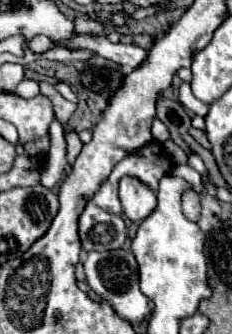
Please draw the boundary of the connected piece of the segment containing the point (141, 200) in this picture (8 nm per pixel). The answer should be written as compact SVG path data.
M124 177L120 181L120 201L124 215L132 223L142 223L156 209L158 203L156 195L134 177Z

